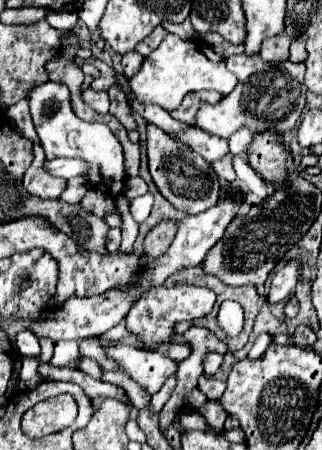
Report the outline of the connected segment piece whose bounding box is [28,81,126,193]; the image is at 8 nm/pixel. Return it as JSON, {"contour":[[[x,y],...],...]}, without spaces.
{"contour":[[[46,81],[42,85],[32,87],[28,93],[30,103],[30,115],[34,121],[34,127],[38,131],[38,137],[42,141],[46,159],[56,157],[78,157],[84,159],[90,165],[88,181],[92,187],[100,187],[106,193],[120,193],[126,183],[126,169],[124,169],[124,153],[118,139],[112,135],[112,131],[102,123],[86,123],[78,119],[70,105],[70,91],[64,83]]]}

